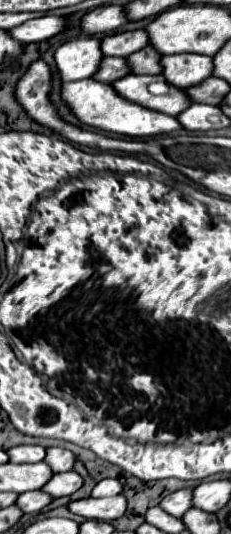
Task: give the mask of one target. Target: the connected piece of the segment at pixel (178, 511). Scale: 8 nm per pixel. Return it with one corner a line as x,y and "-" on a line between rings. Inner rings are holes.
182,488
182,490
176,490
172,494
168,494
166,498
162,498
162,502
158,504
162,510
166,510
170,516
174,518
182,518
186,510
192,508
190,504
192,500
192,494
190,494
190,488

